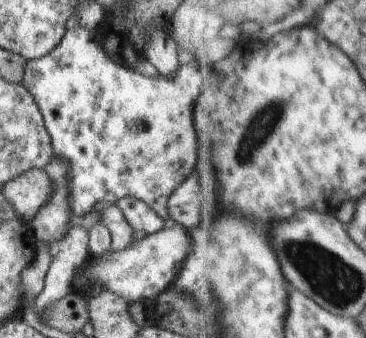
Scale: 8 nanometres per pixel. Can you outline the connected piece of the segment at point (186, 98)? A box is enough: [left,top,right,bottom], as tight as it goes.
[22,26,213,223]

